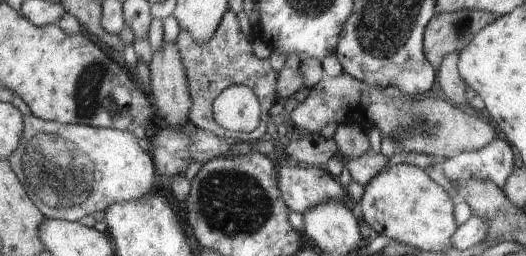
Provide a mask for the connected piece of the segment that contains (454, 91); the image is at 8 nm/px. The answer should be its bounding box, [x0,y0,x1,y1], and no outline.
[436,54,469,108]

